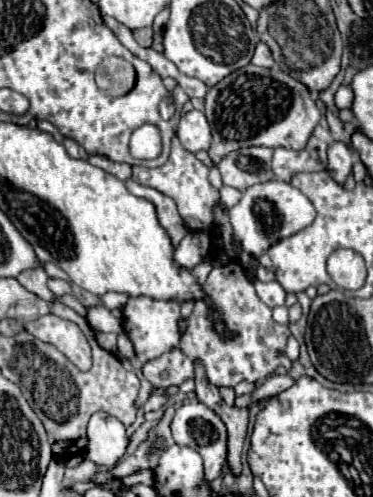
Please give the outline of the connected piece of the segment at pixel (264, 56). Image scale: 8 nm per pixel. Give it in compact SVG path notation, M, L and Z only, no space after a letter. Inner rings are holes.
M258 43L256 45L254 57L252 57L252 65L256 65L256 67L272 67L274 65L274 59L270 55L270 49L264 43Z

